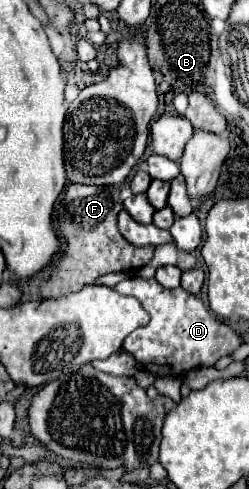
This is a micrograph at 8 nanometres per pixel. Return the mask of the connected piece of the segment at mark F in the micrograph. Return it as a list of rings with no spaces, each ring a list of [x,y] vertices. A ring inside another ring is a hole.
[[[74,183],[68,185],[52,213],[56,235],[62,243],[62,249],[54,263],[52,275],[46,279],[46,285],[40,287],[40,295],[44,299],[56,299],[74,293],[84,285],[92,285],[100,275],[106,273],[138,271],[152,259],[152,247],[132,247],[126,239],[122,239],[116,221],[122,209],[124,207],[116,187],[94,187]]]

